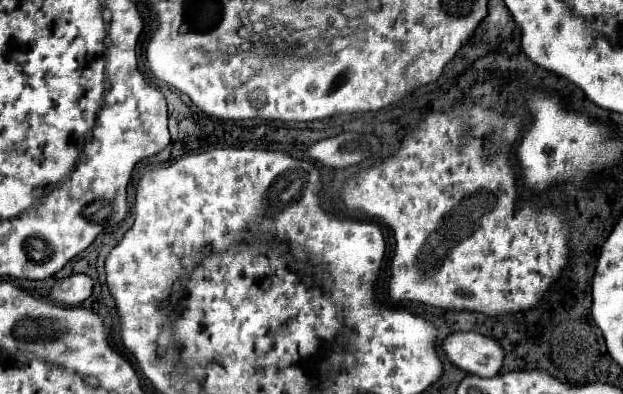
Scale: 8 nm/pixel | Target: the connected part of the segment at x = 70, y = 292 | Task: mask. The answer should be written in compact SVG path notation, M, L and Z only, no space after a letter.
M72 274L68 278L60 278L50 290L52 302L64 306L76 306L84 302L90 294L92 294L92 278L86 274Z

